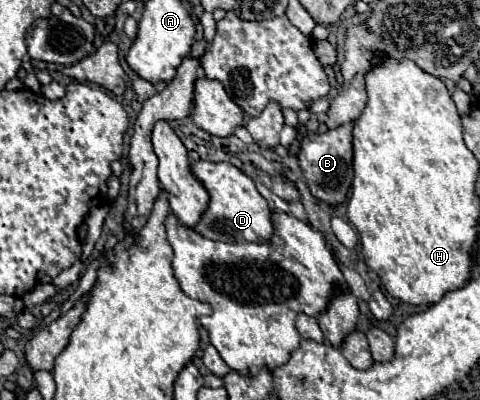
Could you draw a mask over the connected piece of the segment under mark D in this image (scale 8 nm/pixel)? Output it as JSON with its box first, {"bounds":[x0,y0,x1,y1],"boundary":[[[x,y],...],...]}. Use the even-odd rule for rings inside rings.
{"bounds":[191,161,273,243],"boundary":[[[197,161],[191,165],[193,175],[205,185],[211,195],[209,209],[201,217],[201,221],[193,227],[207,239],[225,241],[225,243],[265,243],[273,235],[271,223],[271,209],[267,201],[257,191],[251,177],[247,177],[241,169],[231,163],[211,163],[211,161]]]}

